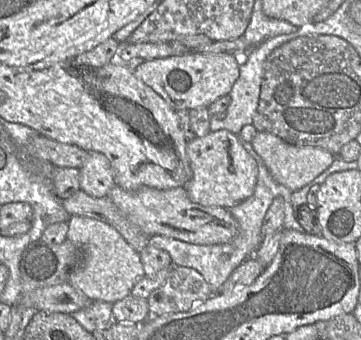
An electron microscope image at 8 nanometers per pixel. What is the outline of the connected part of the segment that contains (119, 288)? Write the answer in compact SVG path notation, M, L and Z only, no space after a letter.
M72 216L68 221L67 239L78 245L83 252L81 263L69 273L67 282L81 290L92 301L113 304L128 296L135 283L145 275L140 252L116 229L103 221Z

